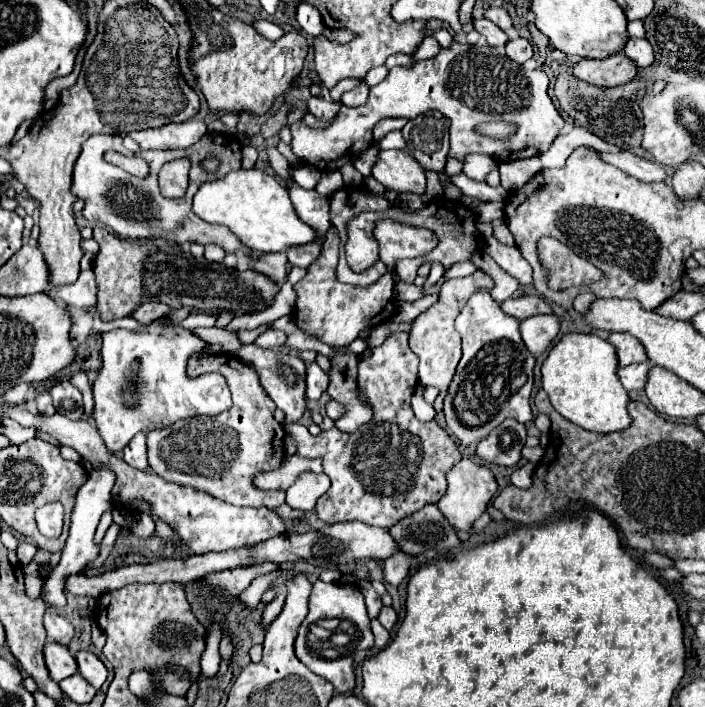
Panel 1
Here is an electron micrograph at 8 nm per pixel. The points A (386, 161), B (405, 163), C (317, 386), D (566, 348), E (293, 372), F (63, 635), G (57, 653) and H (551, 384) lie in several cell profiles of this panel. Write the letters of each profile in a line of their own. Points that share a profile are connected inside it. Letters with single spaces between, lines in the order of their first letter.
A B
C
D H
E
F
G

